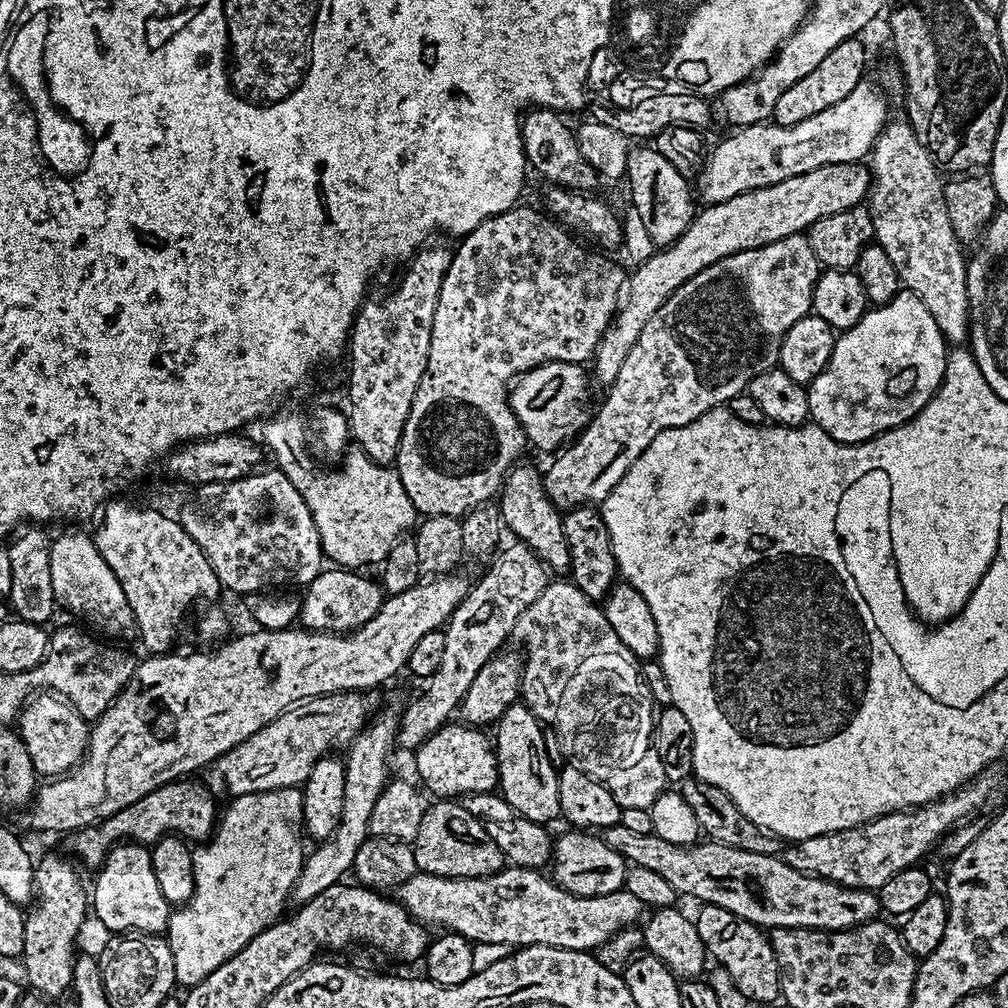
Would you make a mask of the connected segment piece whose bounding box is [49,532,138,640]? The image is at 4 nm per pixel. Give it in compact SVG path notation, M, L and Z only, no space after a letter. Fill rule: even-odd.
M68 532L51 541L49 545L50 576L53 579L55 600L57 605L68 611L88 618L98 626L105 637L119 640L134 640L137 637L134 614L122 591L122 586L115 578L114 572L98 554L96 541L91 535L84 532ZM108 635L108 636L107 636Z

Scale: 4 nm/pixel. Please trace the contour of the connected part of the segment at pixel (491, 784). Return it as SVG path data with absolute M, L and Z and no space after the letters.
M449 722L439 728L421 748L415 751L416 772L420 780L433 792L436 798L463 798L476 792L490 792L497 787L500 771L496 768L496 753L491 739L483 736L476 726L465 726L460 722Z

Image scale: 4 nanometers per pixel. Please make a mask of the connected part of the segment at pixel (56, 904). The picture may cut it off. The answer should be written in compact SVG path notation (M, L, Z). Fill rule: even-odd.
M44 856L41 860L39 857L35 865L34 903L24 918L26 942L22 963L24 972L28 975L26 984L28 988L32 987L29 989L33 993L52 1002L72 987L78 952L76 939L80 936L84 919L90 916L89 889L84 889L84 880L76 873L77 865L71 859L68 860L63 860L60 856Z

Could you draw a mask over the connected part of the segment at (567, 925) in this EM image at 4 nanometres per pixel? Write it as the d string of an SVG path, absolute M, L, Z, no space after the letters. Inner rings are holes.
M505 866L492 876L479 876L466 880L450 880L445 876L425 876L417 874L398 889L398 900L412 919L425 926L443 930L448 934L464 936L480 944L512 944L527 946L541 944L565 948L575 952L592 952L600 950L613 938L619 937L623 928L641 923L640 915L646 912L646 906L634 894L621 890L614 894L602 896L574 896L561 888L553 879L544 877L543 871L534 868L517 868Z

